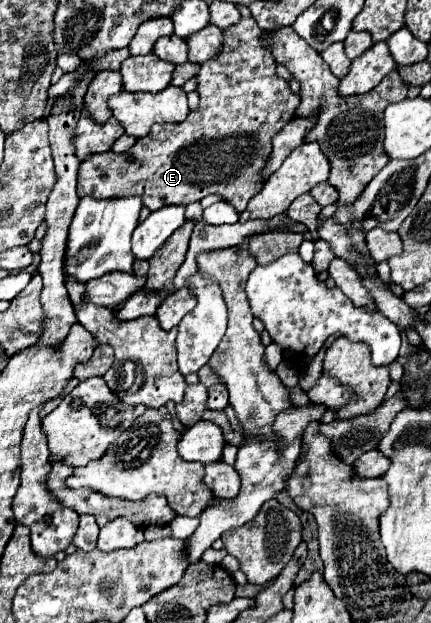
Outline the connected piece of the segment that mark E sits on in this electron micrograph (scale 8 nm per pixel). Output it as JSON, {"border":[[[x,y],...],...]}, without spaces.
{"border":[[[242,18],[238,24],[228,26],[224,32],[222,50],[216,58],[206,60],[196,74],[200,104],[180,124],[154,124],[150,134],[140,138],[130,152],[96,154],[80,164],[78,196],[110,198],[110,196],[138,196],[146,208],[160,210],[162,206],[200,202],[208,194],[218,194],[222,200],[232,204],[236,212],[244,212],[252,196],[256,196],[266,178],[262,176],[266,162],[272,152],[272,138],[296,116],[300,96],[290,90],[290,84],[276,76],[276,62],[264,48],[256,20]]]}

